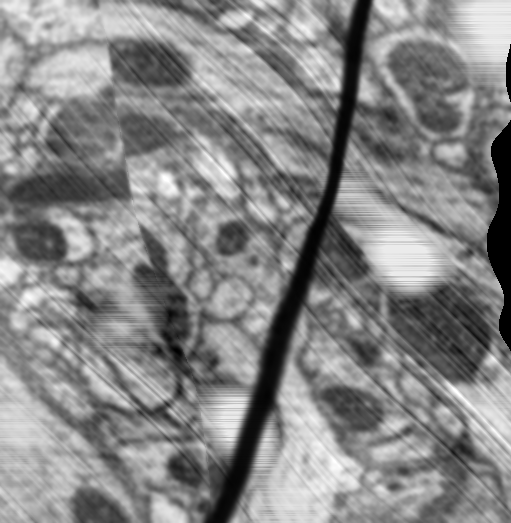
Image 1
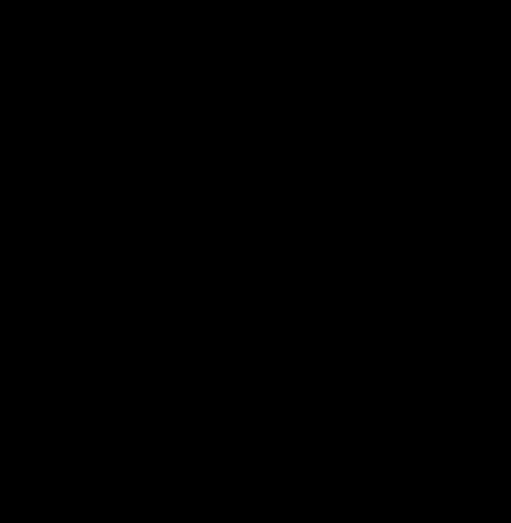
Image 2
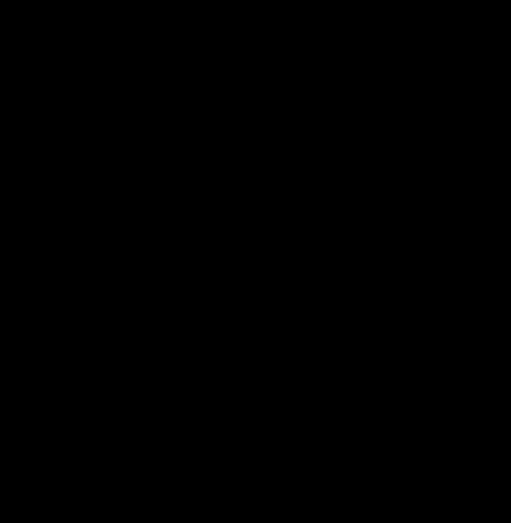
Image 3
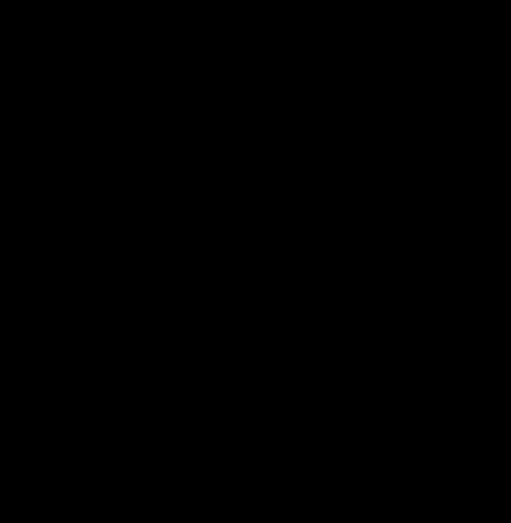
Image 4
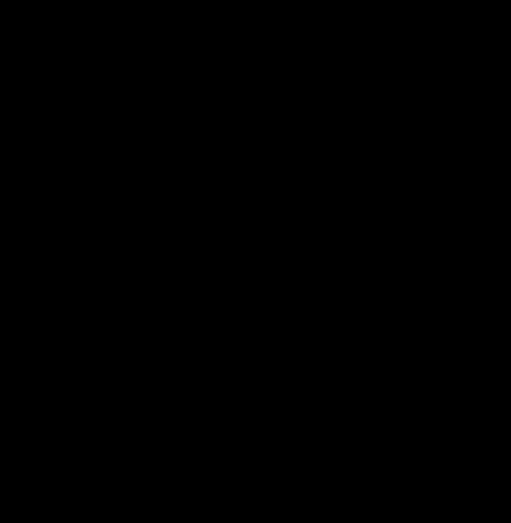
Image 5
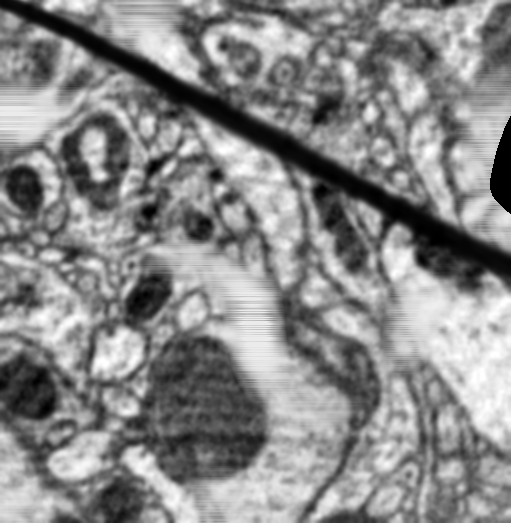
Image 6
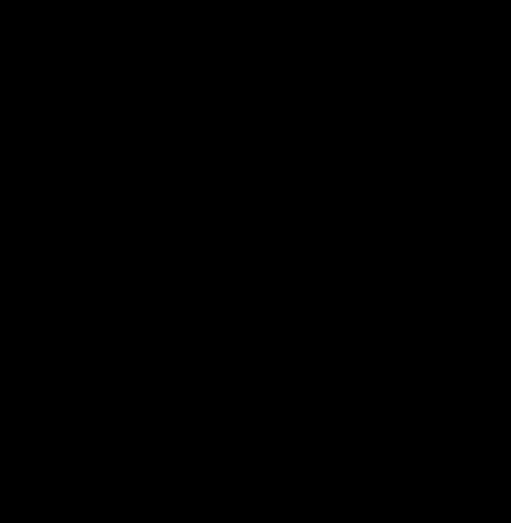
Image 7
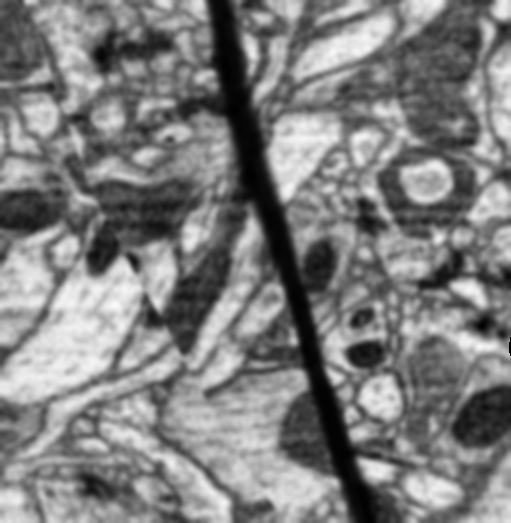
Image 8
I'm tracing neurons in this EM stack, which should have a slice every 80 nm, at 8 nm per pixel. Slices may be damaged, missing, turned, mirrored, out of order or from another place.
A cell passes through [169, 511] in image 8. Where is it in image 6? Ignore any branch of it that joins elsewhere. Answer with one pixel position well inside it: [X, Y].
[387, 499]

